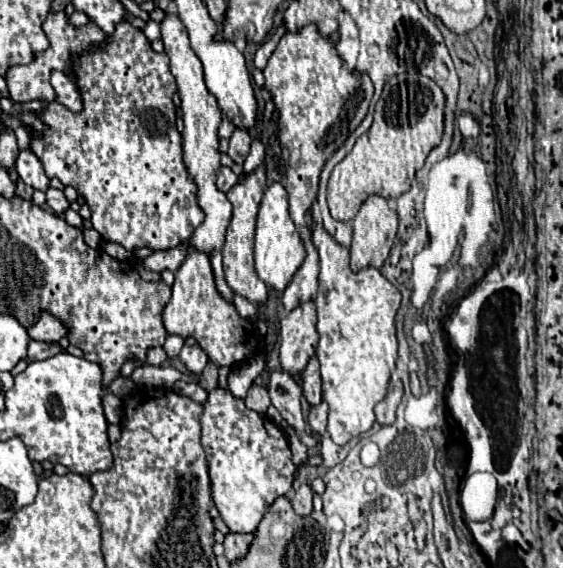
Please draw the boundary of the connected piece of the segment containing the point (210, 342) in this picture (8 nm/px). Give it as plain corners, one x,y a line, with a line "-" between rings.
190,249
184,263
176,271
176,281
172,285
172,299
164,307
162,313
164,327
168,333
180,335
180,337
194,337
202,349
206,349
210,361
216,367
238,367
242,363
248,363
258,345
258,333
250,319
240,317
236,307
226,301
214,279
214,271
210,265
210,259
206,253

